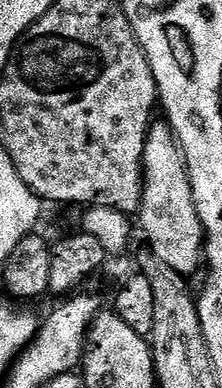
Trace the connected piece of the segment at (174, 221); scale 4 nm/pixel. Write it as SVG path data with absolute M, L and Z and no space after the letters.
M156 121L148 128L148 140L144 145L142 162L144 183L138 212L138 227L148 238L147 250L154 253L163 267L180 277L202 267L202 252L206 232L194 205L194 193L186 169L184 154L176 142L176 135L167 122Z

